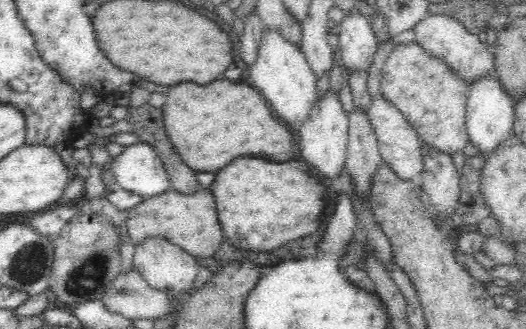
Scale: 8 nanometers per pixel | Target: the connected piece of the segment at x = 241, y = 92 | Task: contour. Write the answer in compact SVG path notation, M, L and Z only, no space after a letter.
M214 80L206 86L182 82L168 90L161 106L163 123L176 152L196 172L216 172L238 156L258 156L274 162L294 158L294 134L285 122L272 116L258 90L232 80Z

